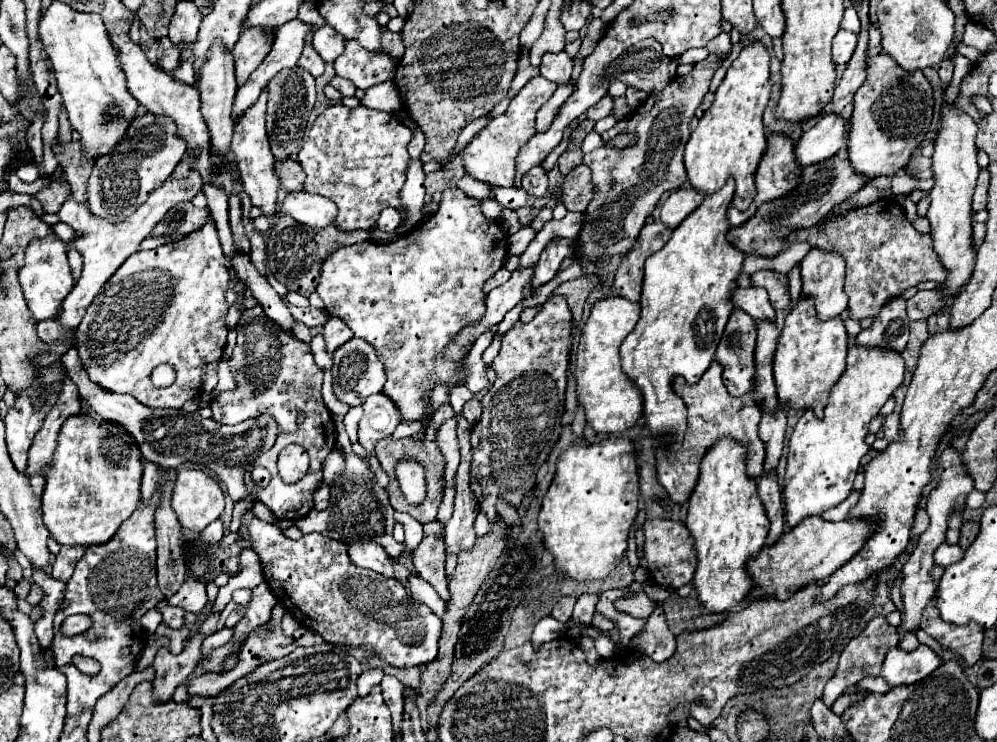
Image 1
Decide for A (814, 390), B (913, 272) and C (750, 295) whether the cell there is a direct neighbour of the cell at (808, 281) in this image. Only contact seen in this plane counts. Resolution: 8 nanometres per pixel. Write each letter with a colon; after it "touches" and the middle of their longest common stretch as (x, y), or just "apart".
A: touches (814, 310)
B: touches (844, 270)
C: apart

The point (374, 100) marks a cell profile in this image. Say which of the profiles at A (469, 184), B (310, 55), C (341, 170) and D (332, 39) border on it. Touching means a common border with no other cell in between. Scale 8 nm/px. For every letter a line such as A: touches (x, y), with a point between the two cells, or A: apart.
A: apart
B: apart
C: touches (379, 109)
D: apart

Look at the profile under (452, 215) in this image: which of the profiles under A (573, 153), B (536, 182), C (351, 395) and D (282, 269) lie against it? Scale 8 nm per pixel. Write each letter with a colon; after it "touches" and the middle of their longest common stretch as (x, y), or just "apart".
A: apart
B: apart
C: touches (377, 358)
D: touches (332, 252)

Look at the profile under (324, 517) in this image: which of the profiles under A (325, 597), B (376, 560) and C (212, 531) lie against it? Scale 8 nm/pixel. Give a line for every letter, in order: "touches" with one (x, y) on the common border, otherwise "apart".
A: touches (327, 536)
B: touches (377, 544)
C: apart

